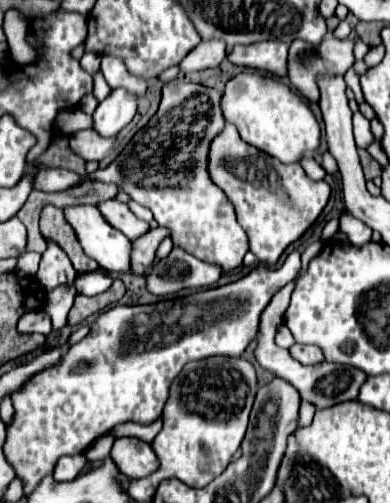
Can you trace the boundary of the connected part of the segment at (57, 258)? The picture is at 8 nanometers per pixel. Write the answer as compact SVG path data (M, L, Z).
M48 241L48 249L42 255L36 279L44 291L52 291L58 285L74 283L76 271L72 267L70 259L66 257L66 253L58 245Z

